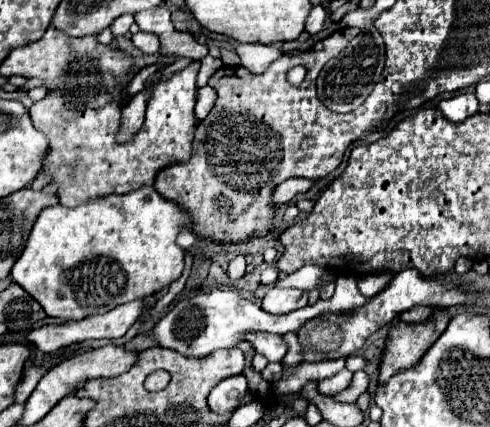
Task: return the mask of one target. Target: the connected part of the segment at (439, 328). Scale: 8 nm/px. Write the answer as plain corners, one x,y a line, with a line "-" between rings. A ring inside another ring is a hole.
437,308
437,316
433,316
433,320
425,320
425,324
405,324
403,320
395,322
385,342
379,380
385,382
401,368
415,366
425,350
429,350
429,346
445,332
449,320
451,316

